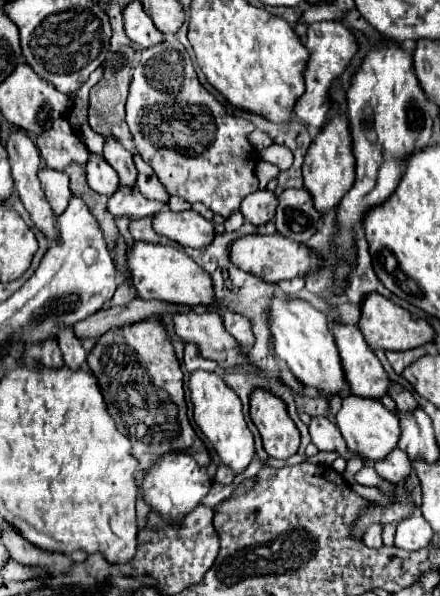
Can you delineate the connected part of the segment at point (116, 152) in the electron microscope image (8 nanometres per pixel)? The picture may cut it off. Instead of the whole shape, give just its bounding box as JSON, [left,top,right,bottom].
[103,139,137,185]

